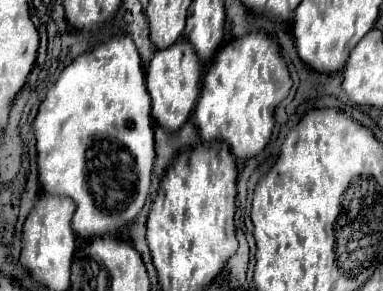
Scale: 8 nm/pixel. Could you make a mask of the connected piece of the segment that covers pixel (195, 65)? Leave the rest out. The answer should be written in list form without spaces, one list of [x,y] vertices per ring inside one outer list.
[[[180,37],[170,47],[158,49],[154,53],[146,71],[146,89],[152,99],[152,115],[164,129],[176,131],[188,119],[200,93],[200,73],[202,73],[202,63],[196,57],[192,45],[184,37]]]

